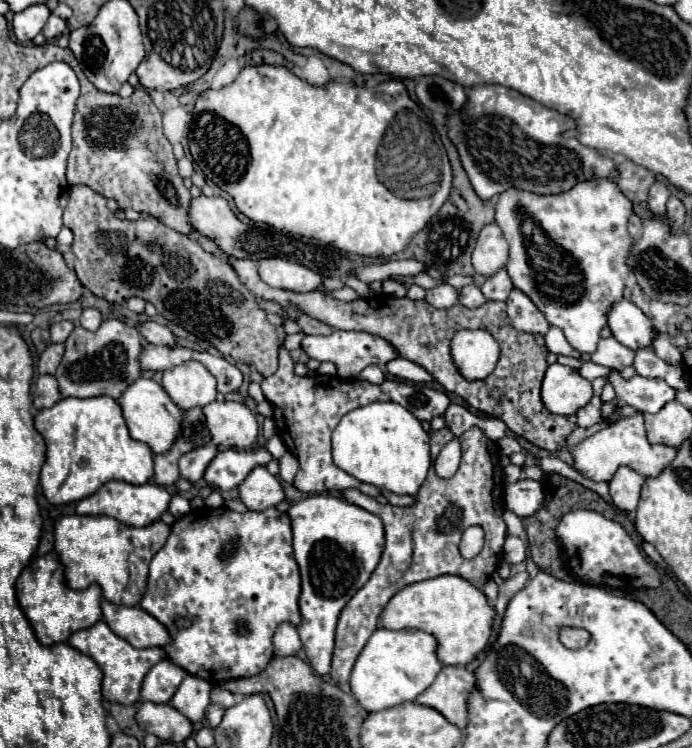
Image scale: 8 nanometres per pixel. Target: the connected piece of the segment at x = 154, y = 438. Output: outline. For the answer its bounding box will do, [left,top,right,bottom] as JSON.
[118,378,182,454]

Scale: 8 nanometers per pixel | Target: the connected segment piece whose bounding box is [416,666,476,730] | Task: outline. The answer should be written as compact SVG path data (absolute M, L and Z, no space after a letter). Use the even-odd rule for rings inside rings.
M444 666L434 684L418 696L418 704L444 714L460 730L468 726L468 698L476 688L476 674L462 666Z

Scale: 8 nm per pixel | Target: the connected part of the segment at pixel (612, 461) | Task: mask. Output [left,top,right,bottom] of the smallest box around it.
[572,414,676,482]

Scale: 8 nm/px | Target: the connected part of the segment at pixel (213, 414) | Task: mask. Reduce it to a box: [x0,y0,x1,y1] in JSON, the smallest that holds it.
[202,402,258,448]

